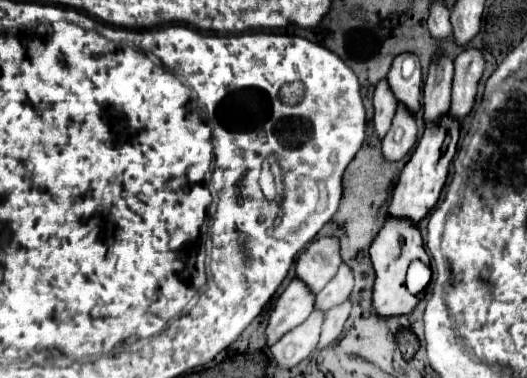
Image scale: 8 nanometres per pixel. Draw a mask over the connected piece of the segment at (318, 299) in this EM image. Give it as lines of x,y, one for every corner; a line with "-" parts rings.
341,264
337,276
315,296
315,308
325,314
329,308
345,302
351,290
353,290
353,274
347,264

